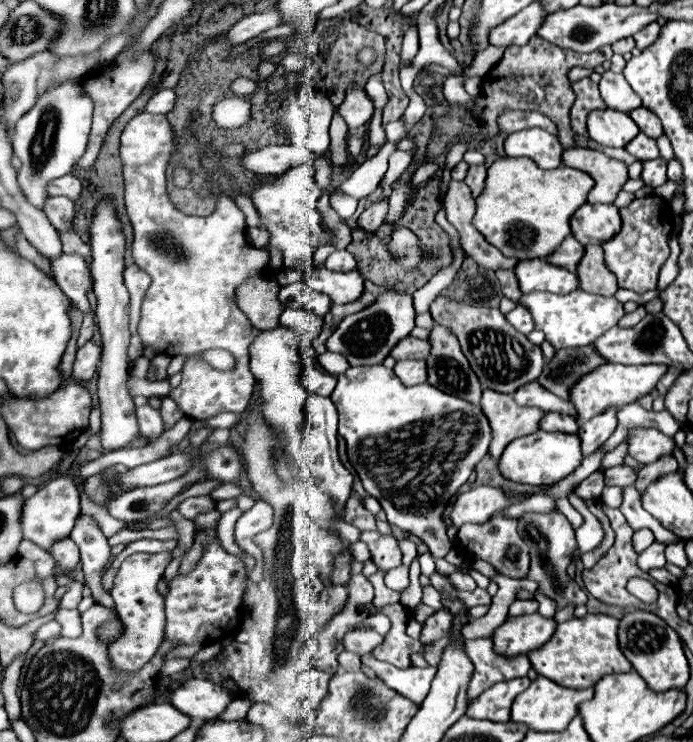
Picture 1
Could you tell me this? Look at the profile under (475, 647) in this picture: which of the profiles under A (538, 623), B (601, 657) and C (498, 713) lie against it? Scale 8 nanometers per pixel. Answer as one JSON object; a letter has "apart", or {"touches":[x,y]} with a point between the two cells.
{"A":{"touches":[502,654]},"B":{"touches":[528,659]},"C":{"touches":[497,683]}}

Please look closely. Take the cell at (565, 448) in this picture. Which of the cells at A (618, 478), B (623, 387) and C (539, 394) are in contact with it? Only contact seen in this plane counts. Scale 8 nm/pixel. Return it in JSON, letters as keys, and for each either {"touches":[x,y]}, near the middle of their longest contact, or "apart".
{"A":"apart","B":"apart","C":"apart"}

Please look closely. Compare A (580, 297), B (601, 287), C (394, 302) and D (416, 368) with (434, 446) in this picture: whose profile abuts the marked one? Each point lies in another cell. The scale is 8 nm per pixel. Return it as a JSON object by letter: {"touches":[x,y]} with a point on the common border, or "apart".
{"A":"apart","B":"apart","C":{"touches":[366,365]},"D":{"touches":[406,384]}}

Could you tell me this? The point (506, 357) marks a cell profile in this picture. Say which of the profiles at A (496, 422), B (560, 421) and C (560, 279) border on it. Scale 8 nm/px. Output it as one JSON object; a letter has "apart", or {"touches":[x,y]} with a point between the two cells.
{"A":{"touches":[497,391]},"B":"apart","C":"apart"}

